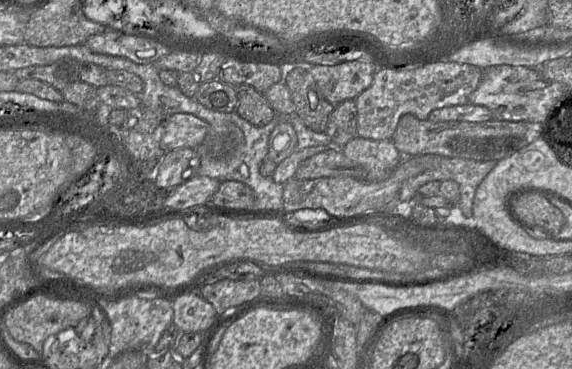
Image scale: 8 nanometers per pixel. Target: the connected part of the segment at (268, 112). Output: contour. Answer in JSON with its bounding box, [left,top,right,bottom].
[236,85,276,126]

